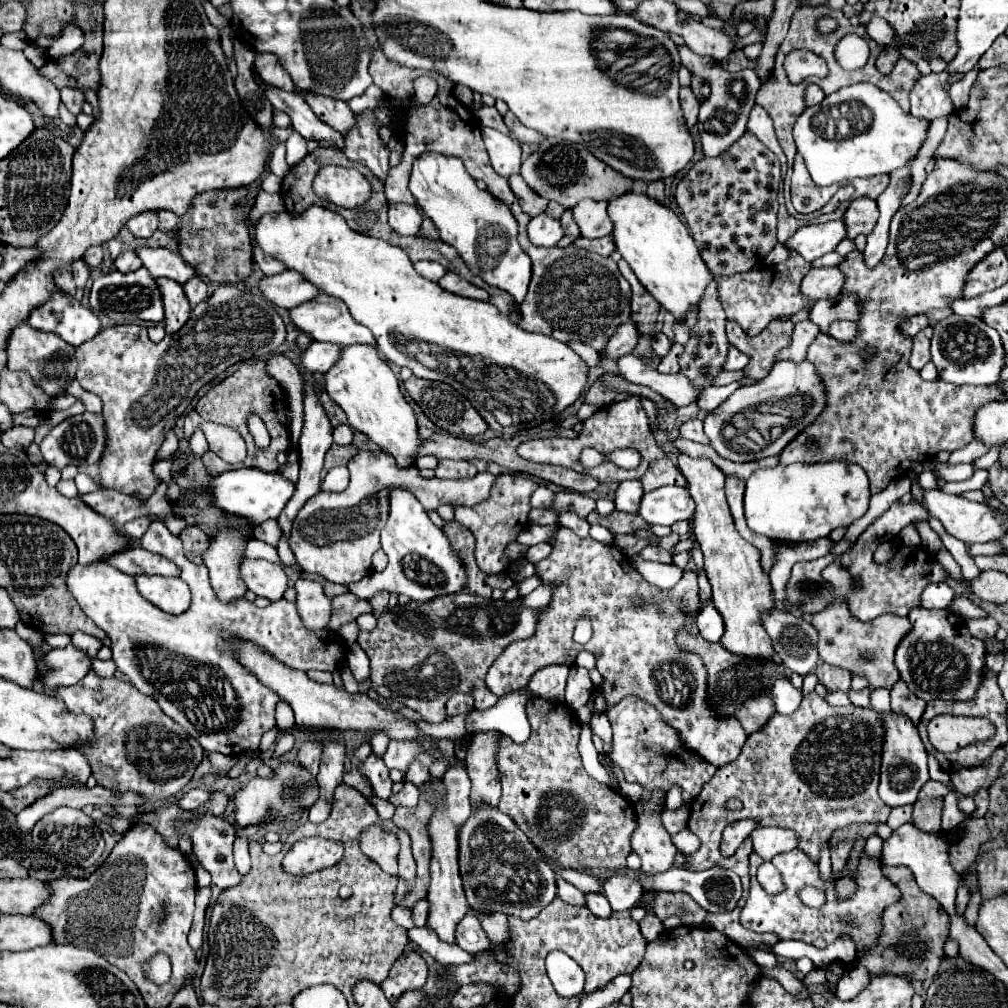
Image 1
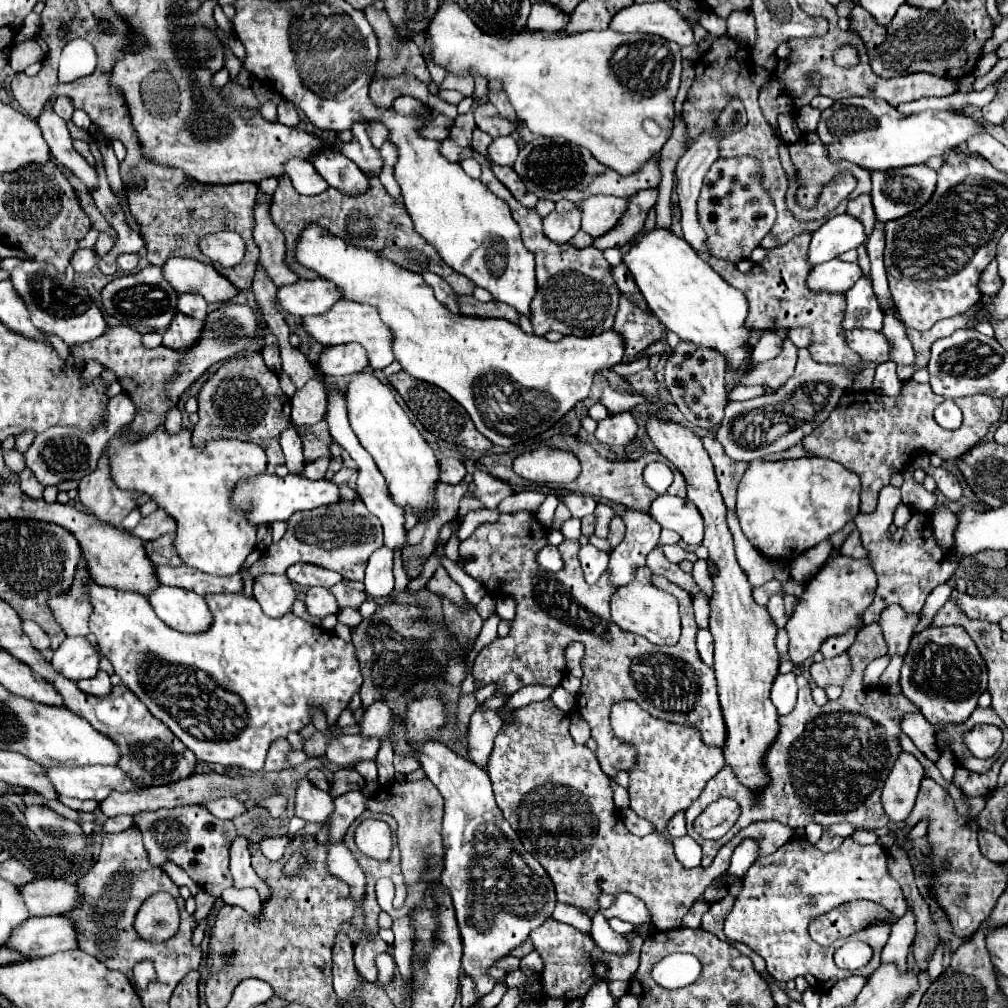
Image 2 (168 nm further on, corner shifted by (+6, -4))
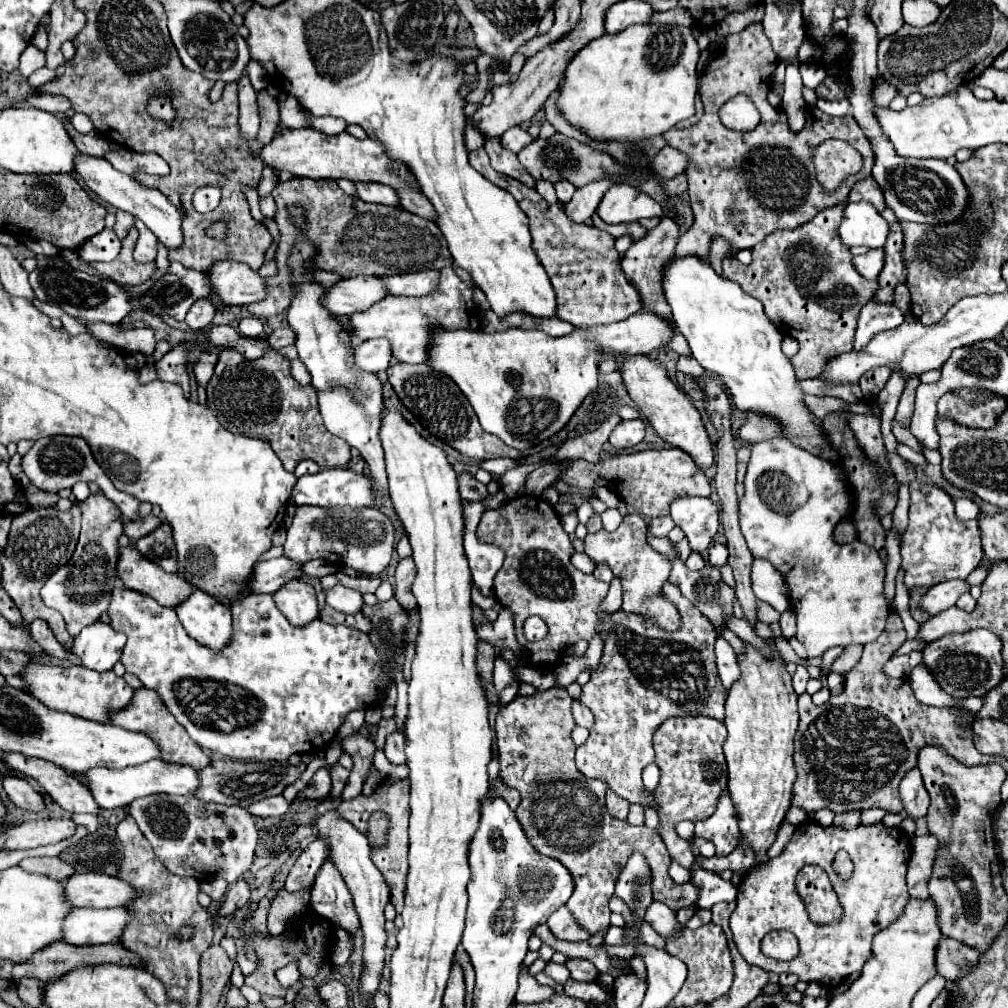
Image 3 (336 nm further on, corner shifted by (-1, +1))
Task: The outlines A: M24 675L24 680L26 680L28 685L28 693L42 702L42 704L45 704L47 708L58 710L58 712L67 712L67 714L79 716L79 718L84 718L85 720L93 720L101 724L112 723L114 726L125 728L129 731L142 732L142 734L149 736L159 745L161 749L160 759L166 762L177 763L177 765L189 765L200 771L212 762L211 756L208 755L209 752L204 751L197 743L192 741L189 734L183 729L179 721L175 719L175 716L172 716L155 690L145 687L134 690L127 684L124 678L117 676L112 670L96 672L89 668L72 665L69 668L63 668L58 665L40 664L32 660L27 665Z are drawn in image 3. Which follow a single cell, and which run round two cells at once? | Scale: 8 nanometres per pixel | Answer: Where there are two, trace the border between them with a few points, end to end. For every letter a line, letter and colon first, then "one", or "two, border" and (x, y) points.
A: two, border (135, 690), (131, 701), (109, 717), (110, 722)

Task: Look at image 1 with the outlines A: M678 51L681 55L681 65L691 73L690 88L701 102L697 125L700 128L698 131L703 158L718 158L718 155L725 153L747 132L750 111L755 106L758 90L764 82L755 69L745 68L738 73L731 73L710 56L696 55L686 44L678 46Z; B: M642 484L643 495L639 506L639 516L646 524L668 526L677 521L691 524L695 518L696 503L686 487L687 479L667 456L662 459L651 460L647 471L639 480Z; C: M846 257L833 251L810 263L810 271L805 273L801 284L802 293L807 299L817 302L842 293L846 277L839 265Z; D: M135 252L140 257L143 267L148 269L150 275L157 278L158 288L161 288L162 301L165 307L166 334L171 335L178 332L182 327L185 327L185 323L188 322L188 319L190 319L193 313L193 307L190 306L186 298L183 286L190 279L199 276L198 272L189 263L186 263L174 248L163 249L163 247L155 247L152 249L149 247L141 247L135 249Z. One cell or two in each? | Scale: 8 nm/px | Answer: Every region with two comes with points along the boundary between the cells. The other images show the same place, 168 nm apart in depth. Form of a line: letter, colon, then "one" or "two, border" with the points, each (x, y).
A: two, border (691, 73), (693, 72), (699, 76), (710, 89), (709, 95), (701, 103)
B: two, border (685, 487), (668, 484), (645, 493)
C: two, border (838, 266), (824, 266), (811, 267)
D: two, border (157, 278), (170, 278), (182, 286)

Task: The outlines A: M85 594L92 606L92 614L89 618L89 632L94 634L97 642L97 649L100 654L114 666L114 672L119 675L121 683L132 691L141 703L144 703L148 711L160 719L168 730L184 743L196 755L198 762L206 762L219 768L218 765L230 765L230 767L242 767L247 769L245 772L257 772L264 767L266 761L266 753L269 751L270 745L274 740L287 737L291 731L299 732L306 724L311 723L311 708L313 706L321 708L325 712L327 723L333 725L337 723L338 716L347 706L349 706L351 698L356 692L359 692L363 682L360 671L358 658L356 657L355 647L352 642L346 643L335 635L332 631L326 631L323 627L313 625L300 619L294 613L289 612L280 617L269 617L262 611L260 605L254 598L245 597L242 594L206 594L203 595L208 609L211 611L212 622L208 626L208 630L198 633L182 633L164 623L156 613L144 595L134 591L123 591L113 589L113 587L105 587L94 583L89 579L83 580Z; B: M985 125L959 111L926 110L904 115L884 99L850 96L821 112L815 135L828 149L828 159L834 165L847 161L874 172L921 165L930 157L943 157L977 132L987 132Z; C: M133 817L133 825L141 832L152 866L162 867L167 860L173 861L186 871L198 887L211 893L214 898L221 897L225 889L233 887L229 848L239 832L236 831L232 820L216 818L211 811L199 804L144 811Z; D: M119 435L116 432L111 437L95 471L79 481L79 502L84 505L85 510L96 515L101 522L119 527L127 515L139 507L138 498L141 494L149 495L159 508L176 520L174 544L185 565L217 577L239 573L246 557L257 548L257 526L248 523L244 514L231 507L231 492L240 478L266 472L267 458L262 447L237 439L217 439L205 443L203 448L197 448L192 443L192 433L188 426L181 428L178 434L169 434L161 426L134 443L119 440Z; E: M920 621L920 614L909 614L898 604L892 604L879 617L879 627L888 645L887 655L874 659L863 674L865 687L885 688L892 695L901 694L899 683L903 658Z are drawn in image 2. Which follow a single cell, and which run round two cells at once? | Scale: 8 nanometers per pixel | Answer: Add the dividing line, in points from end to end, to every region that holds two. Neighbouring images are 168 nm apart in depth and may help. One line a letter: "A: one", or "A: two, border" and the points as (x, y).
A: one
B: one
C: one
D: two, border (109, 444), (107, 454), (112, 480), (122, 488), (136, 490), (141, 493)
E: two, border (887, 653), (888, 661), (879, 677), (879, 685)

